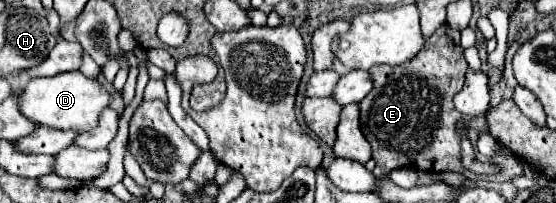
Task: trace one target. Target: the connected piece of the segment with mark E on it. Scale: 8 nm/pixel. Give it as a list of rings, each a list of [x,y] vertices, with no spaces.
[[[443,24],[431,38],[427,38],[423,50],[413,58],[403,62],[401,66],[373,66],[369,70],[371,78],[373,78],[373,90],[359,102],[361,114],[361,132],[367,138],[367,142],[373,148],[373,160],[377,162],[373,174],[377,178],[387,176],[391,170],[401,168],[401,166],[411,166],[411,168],[419,168],[425,172],[445,172],[445,170],[453,170],[463,174],[467,180],[489,180],[489,182],[511,182],[515,176],[523,174],[523,166],[515,166],[515,158],[505,156],[505,158],[491,158],[493,164],[501,166],[501,172],[495,176],[483,176],[483,174],[475,174],[467,168],[463,168],[461,164],[461,146],[459,146],[459,134],[455,130],[457,120],[463,120],[465,116],[459,114],[453,106],[453,96],[463,88],[465,82],[465,70],[467,70],[467,62],[463,58],[463,48],[459,44],[459,34],[455,30],[451,30],[447,24]]]

